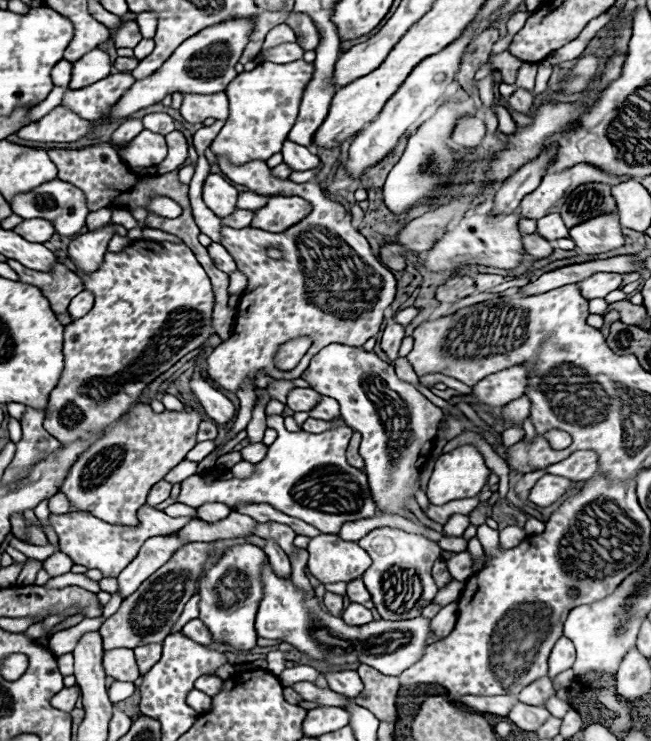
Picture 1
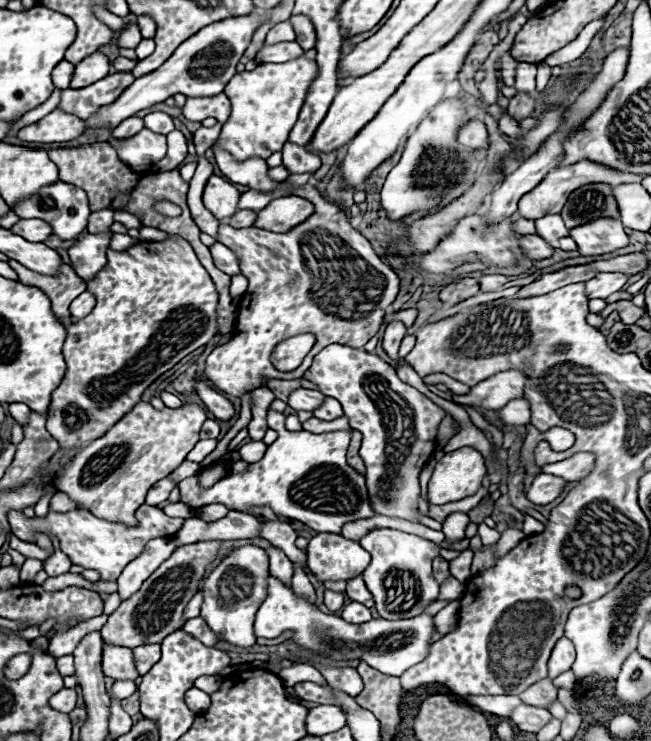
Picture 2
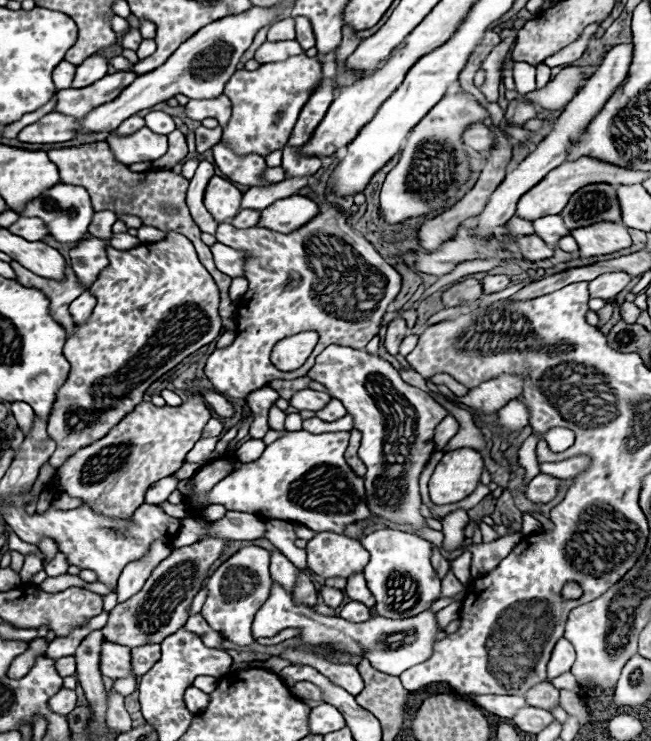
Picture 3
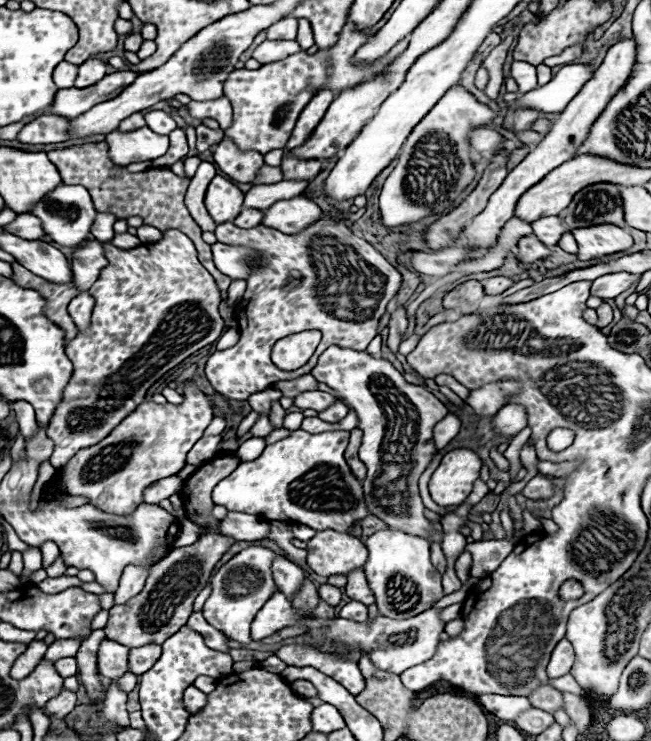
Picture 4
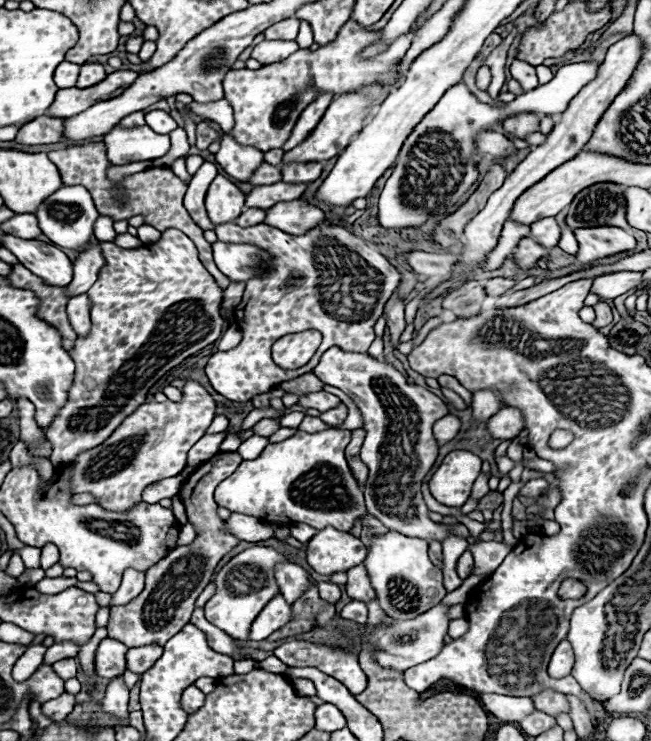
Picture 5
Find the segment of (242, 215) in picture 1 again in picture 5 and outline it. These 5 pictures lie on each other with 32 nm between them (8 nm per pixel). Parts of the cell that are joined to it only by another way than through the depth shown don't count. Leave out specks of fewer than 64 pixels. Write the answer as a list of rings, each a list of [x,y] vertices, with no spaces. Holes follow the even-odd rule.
[[[246,208],[234,222],[242,228],[246,226],[256,226],[256,224],[262,224],[266,218],[266,212],[264,210],[258,210],[258,208]]]

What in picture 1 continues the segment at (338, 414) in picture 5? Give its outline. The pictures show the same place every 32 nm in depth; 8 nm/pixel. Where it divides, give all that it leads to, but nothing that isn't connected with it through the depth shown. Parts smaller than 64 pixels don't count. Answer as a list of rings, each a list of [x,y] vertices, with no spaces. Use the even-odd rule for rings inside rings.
[[[322,396],[318,400],[318,406],[314,406],[314,410],[308,412],[312,418],[322,418],[322,420],[330,420],[334,416],[340,414],[338,410],[338,402],[334,398],[328,398],[328,396]]]

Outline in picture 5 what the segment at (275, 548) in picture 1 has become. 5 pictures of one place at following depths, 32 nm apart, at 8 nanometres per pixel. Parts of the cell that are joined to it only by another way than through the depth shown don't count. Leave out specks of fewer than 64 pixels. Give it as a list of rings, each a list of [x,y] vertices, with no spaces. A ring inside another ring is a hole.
[[[280,562],[278,566],[274,566],[274,574],[276,574],[276,582],[280,586],[280,592],[284,594],[288,604],[298,600],[302,596],[302,592],[306,590],[306,586],[310,584],[308,572],[294,562]]]

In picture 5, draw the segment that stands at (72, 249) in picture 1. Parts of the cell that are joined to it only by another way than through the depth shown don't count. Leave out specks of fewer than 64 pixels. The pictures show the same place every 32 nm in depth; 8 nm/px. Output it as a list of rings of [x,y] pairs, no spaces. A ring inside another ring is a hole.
[[[88,244],[84,250],[80,250],[76,254],[74,260],[74,280],[68,284],[68,292],[70,294],[84,294],[90,290],[90,286],[96,282],[100,268],[104,266],[104,258],[102,258],[102,250],[100,244]]]

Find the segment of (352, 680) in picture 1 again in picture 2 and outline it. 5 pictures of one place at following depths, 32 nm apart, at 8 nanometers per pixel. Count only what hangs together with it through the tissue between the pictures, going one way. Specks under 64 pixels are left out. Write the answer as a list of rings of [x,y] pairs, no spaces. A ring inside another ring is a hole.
[[[318,666],[318,670],[322,672],[322,676],[326,678],[326,682],[336,688],[342,690],[350,696],[358,696],[362,692],[362,680],[358,676],[358,672],[354,668],[334,668],[334,666]]]

